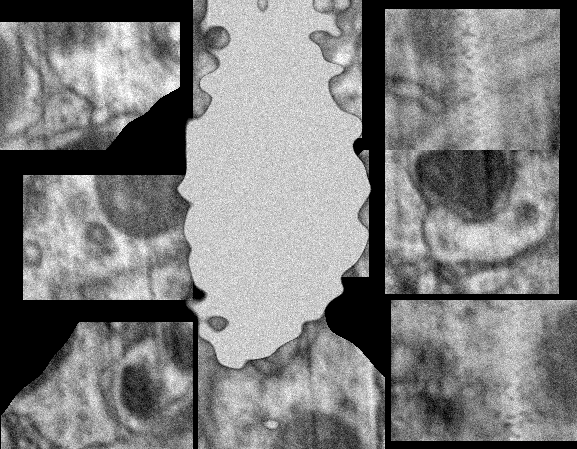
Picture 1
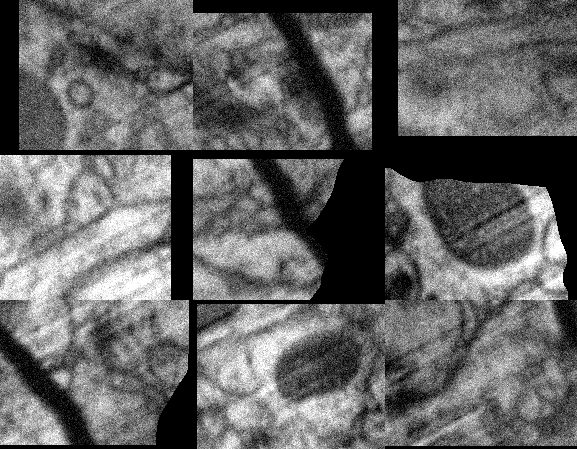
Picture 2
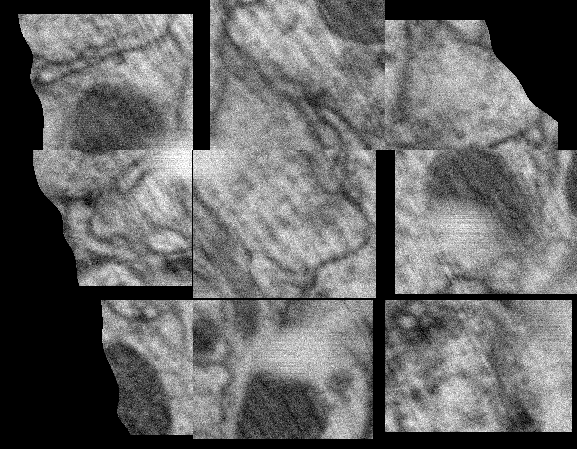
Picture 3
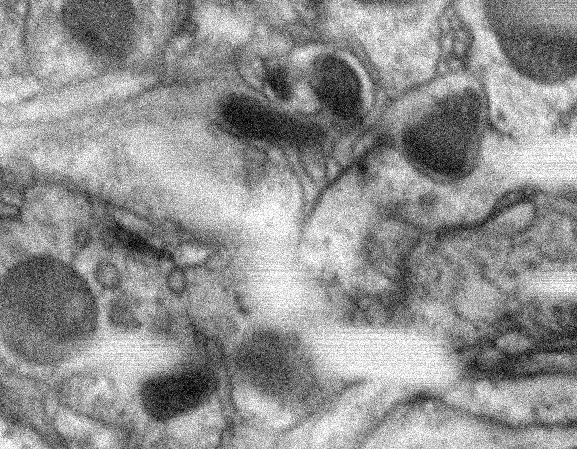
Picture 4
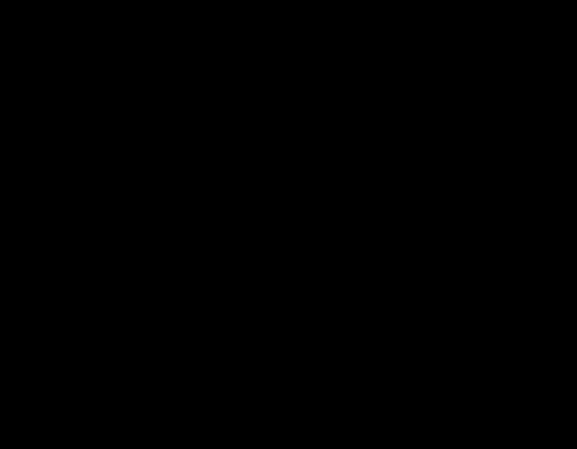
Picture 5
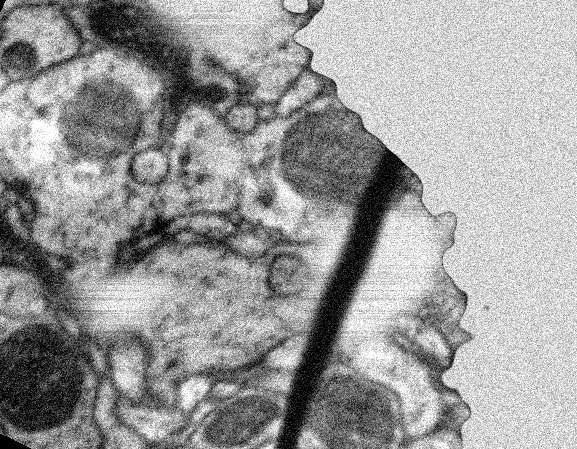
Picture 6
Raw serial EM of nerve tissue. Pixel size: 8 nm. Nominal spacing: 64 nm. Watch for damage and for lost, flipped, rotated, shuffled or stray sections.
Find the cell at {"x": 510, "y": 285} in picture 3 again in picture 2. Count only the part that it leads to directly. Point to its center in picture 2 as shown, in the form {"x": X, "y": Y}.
{"x": 87, "y": 197}

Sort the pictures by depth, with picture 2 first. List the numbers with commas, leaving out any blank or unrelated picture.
2, 4, 1, 3, 6

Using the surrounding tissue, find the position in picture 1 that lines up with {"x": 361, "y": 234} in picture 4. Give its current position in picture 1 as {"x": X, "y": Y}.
{"x": 429, "y": 336}

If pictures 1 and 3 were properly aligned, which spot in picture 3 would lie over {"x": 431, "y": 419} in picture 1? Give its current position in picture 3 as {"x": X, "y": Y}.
{"x": 431, "y": 336}

